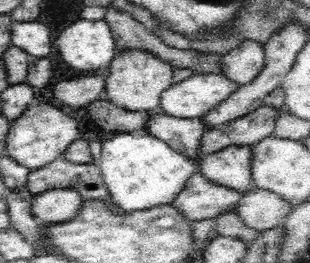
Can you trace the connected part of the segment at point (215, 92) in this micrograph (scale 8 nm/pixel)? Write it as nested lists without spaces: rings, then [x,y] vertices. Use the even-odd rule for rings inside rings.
[[[196,74],[171,85],[160,98],[160,109],[179,118],[200,118],[237,87],[226,76],[219,74]]]

